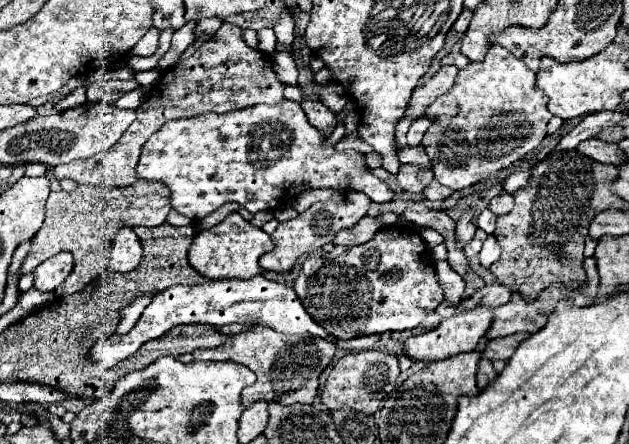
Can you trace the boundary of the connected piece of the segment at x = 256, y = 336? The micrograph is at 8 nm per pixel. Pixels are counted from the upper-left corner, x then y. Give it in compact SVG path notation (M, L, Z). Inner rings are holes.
M255 324L250 329L229 336L225 345L217 349L197 349L193 351L193 359L205 361L237 361L249 367L257 375L257 383L247 387L241 394L241 405L249 407L255 401L277 401L283 405L305 403L311 405L317 397L319 375L331 363L335 353L335 343L319 337L295 337L277 333L261 324Z

